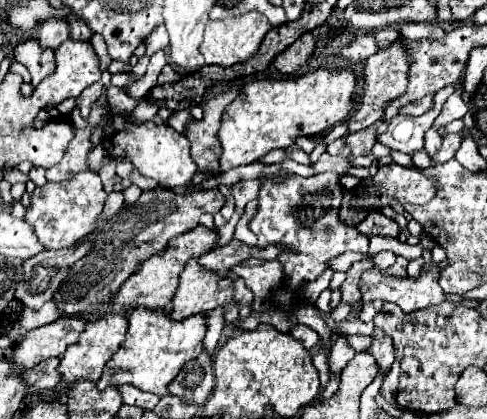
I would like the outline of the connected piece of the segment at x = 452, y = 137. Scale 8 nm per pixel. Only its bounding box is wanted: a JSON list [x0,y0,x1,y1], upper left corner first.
[432,133,462,163]

